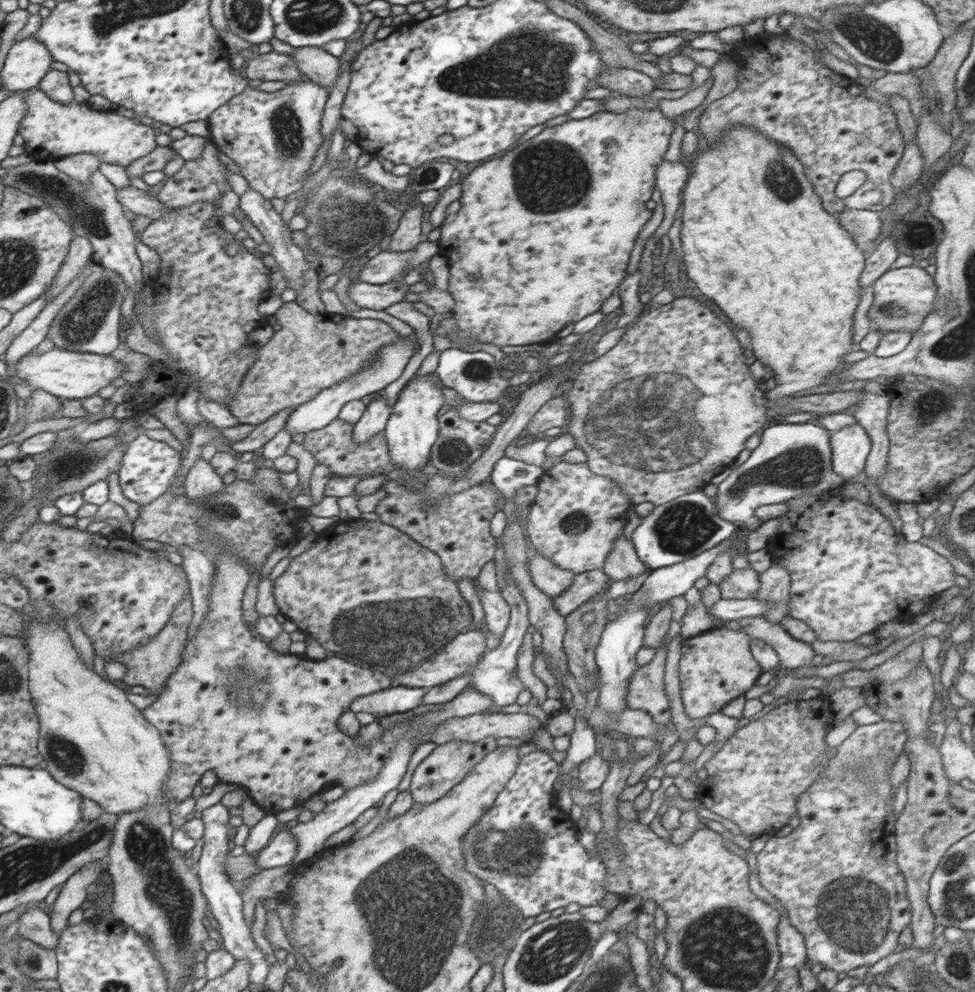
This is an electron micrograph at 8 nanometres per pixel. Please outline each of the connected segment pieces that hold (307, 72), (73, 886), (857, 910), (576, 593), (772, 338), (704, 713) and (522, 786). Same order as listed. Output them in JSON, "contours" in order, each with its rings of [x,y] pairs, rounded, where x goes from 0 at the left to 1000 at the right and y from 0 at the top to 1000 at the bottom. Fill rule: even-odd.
{"contours":[[[[318,46],[303,48],[299,55],[295,56],[299,56],[306,71],[314,80],[336,91],[341,90],[353,67],[353,58],[345,58],[332,49]]],[[[103,867],[86,871],[80,879],[76,879],[71,886],[65,890],[56,910],[53,914],[52,934],[59,943],[71,933],[70,924],[76,917],[82,915],[88,909],[92,896],[96,893],[97,887],[104,881],[104,875],[101,871]]],[[[866,780],[849,786],[845,784],[839,785],[819,802],[819,832],[807,843],[789,845],[784,855],[776,860],[776,881],[781,894],[800,907],[800,911],[807,917],[811,932],[824,942],[830,970],[832,972],[837,971],[837,974],[844,974],[845,978],[855,978],[855,980],[863,983],[881,974],[892,975],[898,972],[901,968],[909,966],[913,961],[921,959],[923,957],[921,952],[923,940],[934,930],[934,913],[928,898],[929,888],[927,882],[919,868],[909,869],[909,866],[907,866],[907,863],[911,860],[909,849],[913,848],[914,842],[911,839],[913,827],[907,827],[907,825],[915,823],[913,817],[916,817],[916,815],[913,815],[913,810],[911,810],[913,790],[905,788],[905,790],[901,790],[901,794],[894,792],[896,792],[896,788],[888,790],[888,788],[885,788],[883,785],[877,785],[872,780]]],[[[617,574],[593,579],[588,583],[583,595],[567,605],[568,613],[576,621],[583,621],[595,610],[601,609],[604,604],[613,600],[624,588],[628,588],[627,583]]],[[[755,125],[751,130],[735,143],[735,145],[727,145],[726,150],[722,154],[711,156],[707,161],[710,171],[708,179],[704,183],[701,191],[702,199],[699,201],[699,232],[697,234],[699,252],[702,258],[698,261],[704,276],[708,282],[711,282],[716,292],[726,298],[726,301],[732,302],[736,306],[736,310],[743,315],[743,319],[755,327],[757,331],[765,333],[769,337],[769,345],[771,345],[771,355],[775,363],[779,363],[792,373],[796,382],[796,389],[786,395],[788,402],[799,402],[800,400],[810,399],[816,395],[825,395],[825,393],[835,393],[839,389],[848,387],[850,379],[856,374],[863,372],[867,366],[867,359],[877,353],[874,347],[874,332],[876,328],[876,315],[881,304],[882,282],[884,273],[887,269],[888,258],[880,250],[879,246],[874,244],[874,237],[859,224],[855,215],[845,212],[842,200],[835,195],[833,184],[829,182],[829,178],[825,176],[824,165],[817,161],[813,151],[804,148],[799,143],[793,143],[779,135],[776,131],[761,128]]],[[[732,633],[702,644],[697,653],[698,705],[703,719],[716,726],[736,719],[753,704],[764,700],[783,677],[769,656],[769,641],[764,636]]],[[[551,756],[534,762],[525,784],[512,798],[503,817],[476,842],[477,877],[487,881],[494,889],[506,891],[537,925],[570,917],[591,909],[595,913],[611,913],[622,903],[619,893],[623,873],[615,857],[603,859],[593,848],[594,838],[585,822],[570,810],[573,770],[566,761]]]]}

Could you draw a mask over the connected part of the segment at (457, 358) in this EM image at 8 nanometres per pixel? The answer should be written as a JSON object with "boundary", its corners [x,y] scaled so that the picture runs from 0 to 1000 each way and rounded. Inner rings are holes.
{"boundary":[[[464,349],[462,352],[451,356],[449,370],[446,375],[454,389],[468,393],[475,404],[507,405],[514,398],[519,399],[519,395],[523,393],[524,389],[524,383],[518,381],[511,373],[511,366],[498,354],[481,355]]]}

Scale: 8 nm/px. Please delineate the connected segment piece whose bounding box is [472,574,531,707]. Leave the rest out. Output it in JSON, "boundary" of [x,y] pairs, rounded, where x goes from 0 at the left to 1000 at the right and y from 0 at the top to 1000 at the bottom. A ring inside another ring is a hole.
{"boundary":[[[521,579],[519,584],[519,591],[515,595],[514,599],[519,605],[519,608],[523,610],[523,623],[521,631],[517,636],[513,649],[506,655],[499,655],[494,661],[491,667],[491,673],[486,674],[484,692],[488,693],[492,698],[503,701],[506,706],[506,710],[509,713],[523,712],[530,708],[531,701],[536,697],[538,691],[530,683],[529,671],[530,671],[530,657],[537,647],[537,641],[542,637],[542,631],[545,629],[543,626],[543,614],[542,611],[533,599],[529,587],[525,585],[525,581]]]}

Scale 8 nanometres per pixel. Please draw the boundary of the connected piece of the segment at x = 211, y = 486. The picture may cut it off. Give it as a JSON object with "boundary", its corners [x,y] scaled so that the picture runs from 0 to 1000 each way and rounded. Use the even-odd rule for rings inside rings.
{"boundary":[[[203,463],[192,477],[190,498],[195,504],[207,507],[231,490],[228,481],[221,475],[216,467],[209,463]]]}

